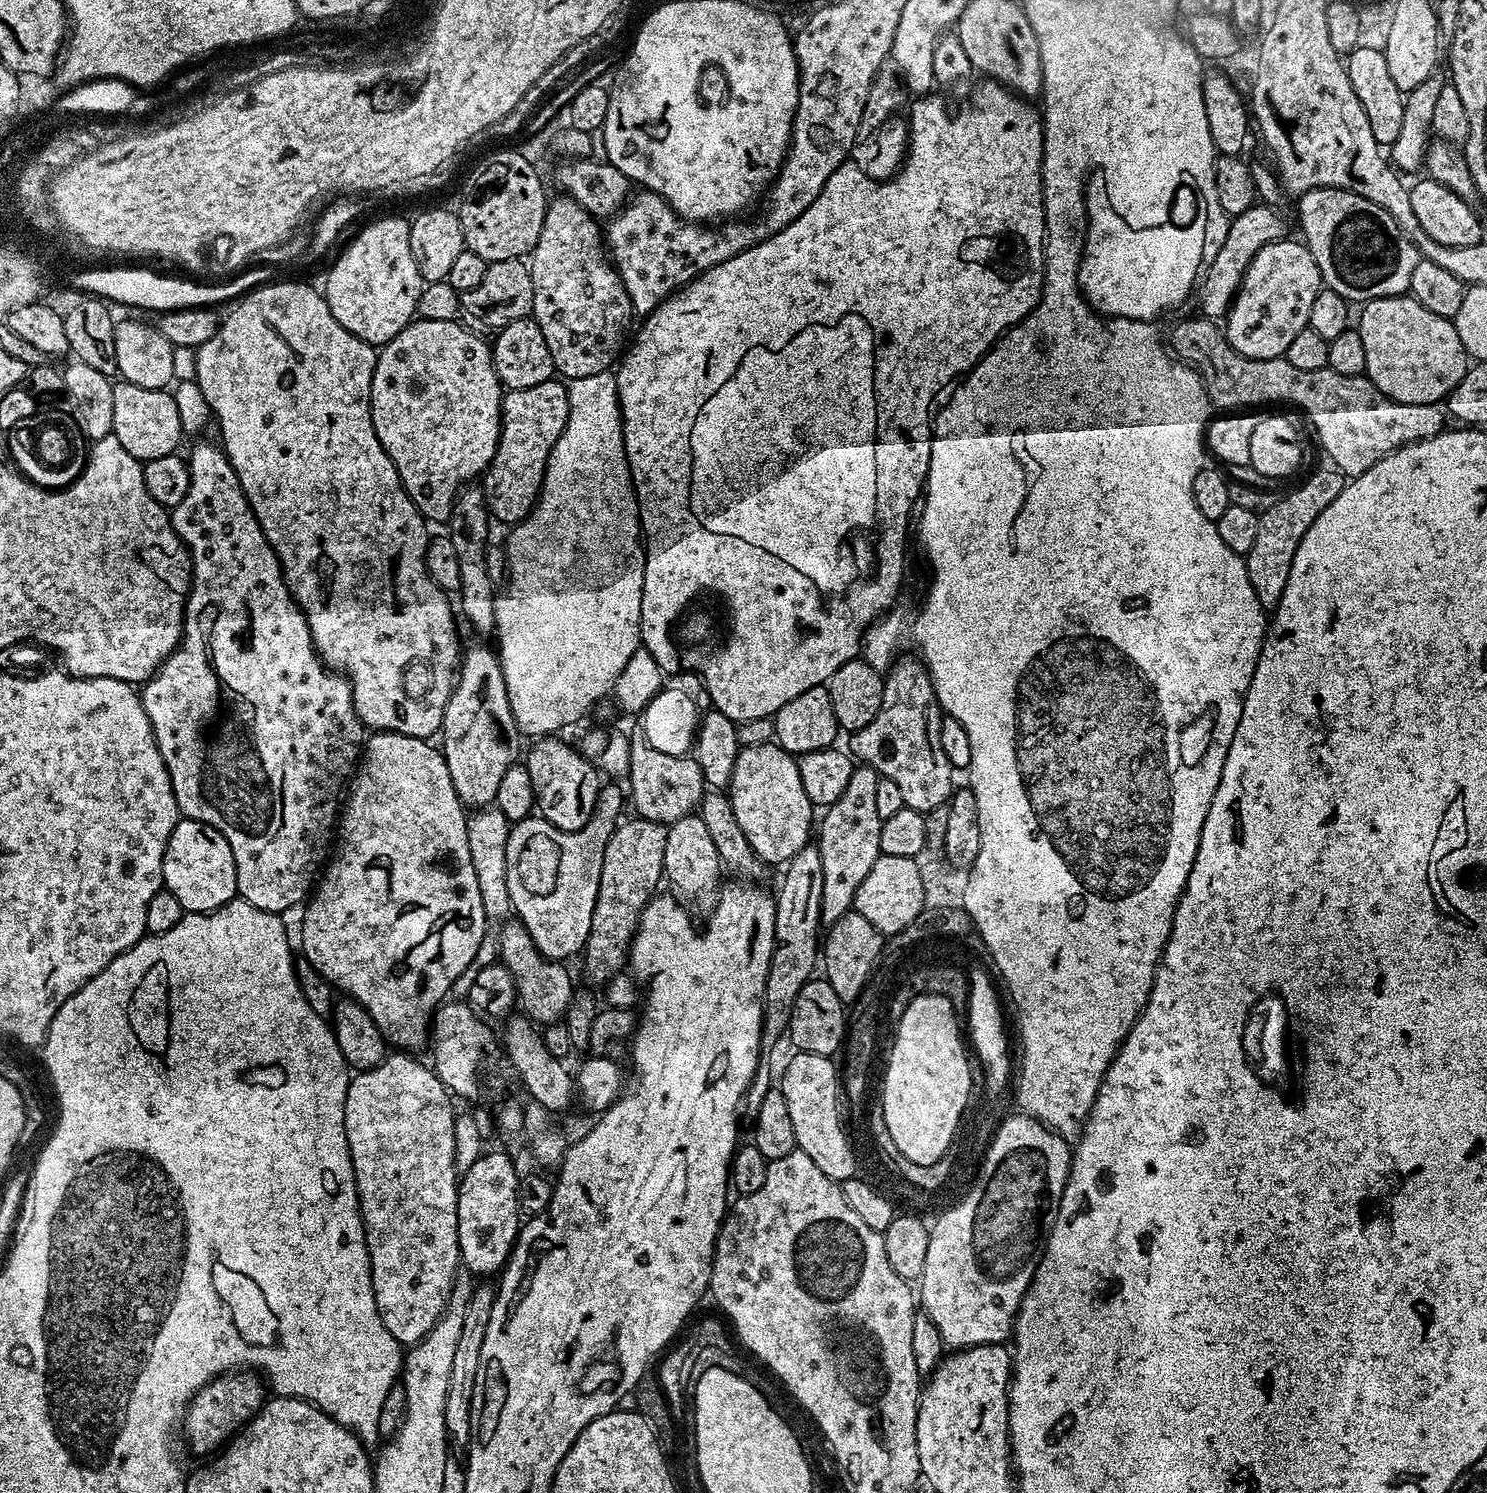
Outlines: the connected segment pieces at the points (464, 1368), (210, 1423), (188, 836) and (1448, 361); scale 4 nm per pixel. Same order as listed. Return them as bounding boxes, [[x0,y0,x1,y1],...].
[[446,1282,497,1450],[182,1370,266,1456],[162,818,237,912],[1358,294,1470,405]]

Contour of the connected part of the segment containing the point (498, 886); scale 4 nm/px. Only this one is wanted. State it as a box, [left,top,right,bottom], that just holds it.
[467,808,512,973]

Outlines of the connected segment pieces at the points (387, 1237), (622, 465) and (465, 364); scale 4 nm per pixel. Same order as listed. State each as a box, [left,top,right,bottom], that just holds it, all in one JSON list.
[[344,1050,462,1346],[494,371,645,738],[372,319,505,521]]

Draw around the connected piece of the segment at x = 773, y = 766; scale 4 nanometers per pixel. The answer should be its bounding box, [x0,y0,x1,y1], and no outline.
[726,742,814,865]

